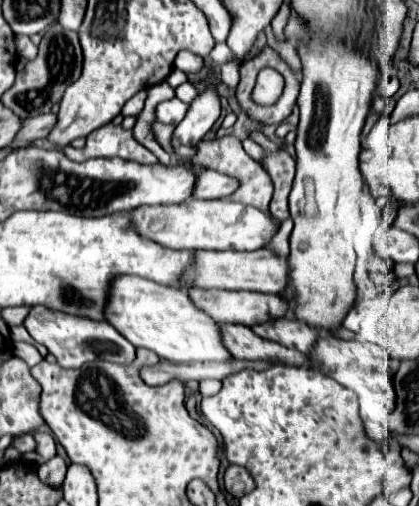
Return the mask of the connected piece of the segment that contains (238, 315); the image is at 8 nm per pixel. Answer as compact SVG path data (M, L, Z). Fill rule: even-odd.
M191 288L191 300L195 306L211 314L217 322L223 324L243 324L243 326L257 326L263 322L271 322L275 318L285 318L289 304L277 294L261 294L261 292L231 292L231 290L205 290L205 288Z

